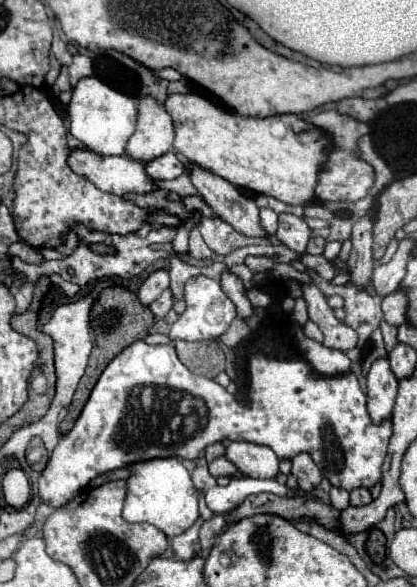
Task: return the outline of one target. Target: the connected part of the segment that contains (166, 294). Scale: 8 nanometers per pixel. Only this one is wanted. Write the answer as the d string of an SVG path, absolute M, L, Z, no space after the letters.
M168 288L168 290L164 290L164 292L160 294L158 300L154 300L154 302L150 304L150 310L152 310L152 314L156 316L156 320L160 320L160 318L164 318L164 316L168 314L168 310L172 308L172 304L174 304L174 300L172 300L172 290Z

